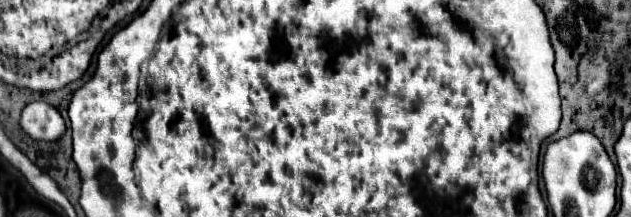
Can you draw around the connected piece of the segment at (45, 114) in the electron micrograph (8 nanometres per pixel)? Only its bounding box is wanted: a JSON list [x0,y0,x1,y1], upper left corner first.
[21,101,65,141]

